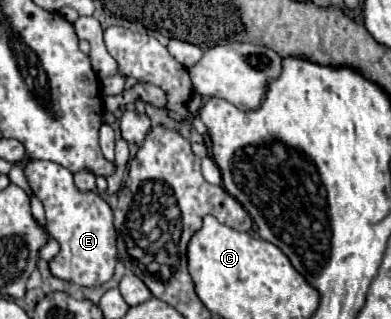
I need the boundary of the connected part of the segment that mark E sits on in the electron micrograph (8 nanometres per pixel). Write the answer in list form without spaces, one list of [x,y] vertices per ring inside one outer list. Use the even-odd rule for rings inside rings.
[[[29,161],[24,168],[28,184],[44,204],[50,236],[62,246],[58,256],[50,262],[50,272],[62,280],[88,288],[108,282],[114,276],[116,266],[116,232],[112,224],[112,208],[96,192],[80,192],[74,186],[70,170],[50,161]]]

